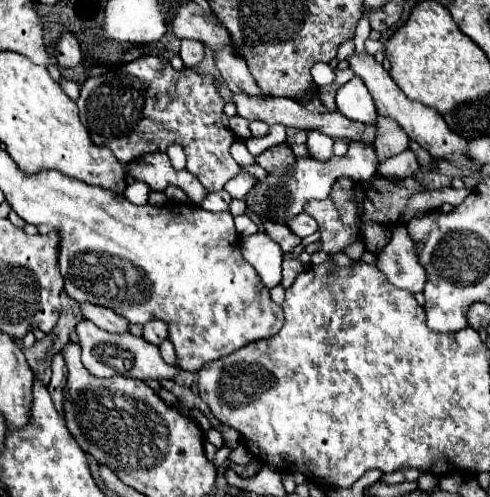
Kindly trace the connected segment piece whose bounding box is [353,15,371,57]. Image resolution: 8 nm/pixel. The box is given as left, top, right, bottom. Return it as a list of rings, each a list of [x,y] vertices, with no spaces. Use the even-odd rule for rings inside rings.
[[[363,15],[361,21],[359,21],[359,25],[357,25],[355,37],[353,37],[353,41],[355,41],[355,51],[357,51],[357,55],[361,55],[361,57],[367,55],[367,51],[365,51],[365,39],[369,37],[369,33],[371,33],[371,25],[369,25],[367,15]]]

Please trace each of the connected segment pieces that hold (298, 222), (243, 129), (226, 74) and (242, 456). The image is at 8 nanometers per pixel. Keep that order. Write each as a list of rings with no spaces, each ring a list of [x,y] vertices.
[[[301,213],[301,215],[297,215],[297,217],[293,217],[293,219],[289,221],[289,229],[291,229],[295,235],[299,235],[299,237],[307,237],[307,235],[311,235],[311,233],[317,231],[317,223],[313,221],[311,215]]]
[[[235,115],[235,117],[231,117],[231,119],[229,119],[229,123],[231,123],[233,133],[235,133],[239,139],[249,139],[249,137],[251,137],[251,131],[249,131],[249,121],[247,121],[247,119],[243,119],[243,117]]]
[[[221,49],[221,53],[215,53],[215,65],[233,93],[243,93],[251,97],[255,95],[259,99],[267,97],[255,83],[253,75],[249,73],[247,63],[241,57],[237,57],[231,49]]]
[[[240,444],[236,449],[232,450],[229,460],[238,465],[246,465],[250,461],[250,454],[244,444]]]

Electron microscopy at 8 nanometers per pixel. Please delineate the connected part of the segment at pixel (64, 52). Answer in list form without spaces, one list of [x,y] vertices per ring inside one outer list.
[[[65,33],[57,45],[57,53],[55,59],[61,67],[73,67],[77,63],[81,63],[81,49],[79,49],[79,41],[73,33]]]

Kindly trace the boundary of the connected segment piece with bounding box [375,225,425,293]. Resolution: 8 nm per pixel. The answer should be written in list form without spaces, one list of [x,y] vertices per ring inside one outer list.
[[[405,225],[393,227],[395,235],[391,243],[385,245],[383,253],[377,253],[375,267],[385,273],[387,281],[399,289],[407,289],[411,293],[419,293],[425,285],[425,269],[421,269],[413,243],[405,233]]]

